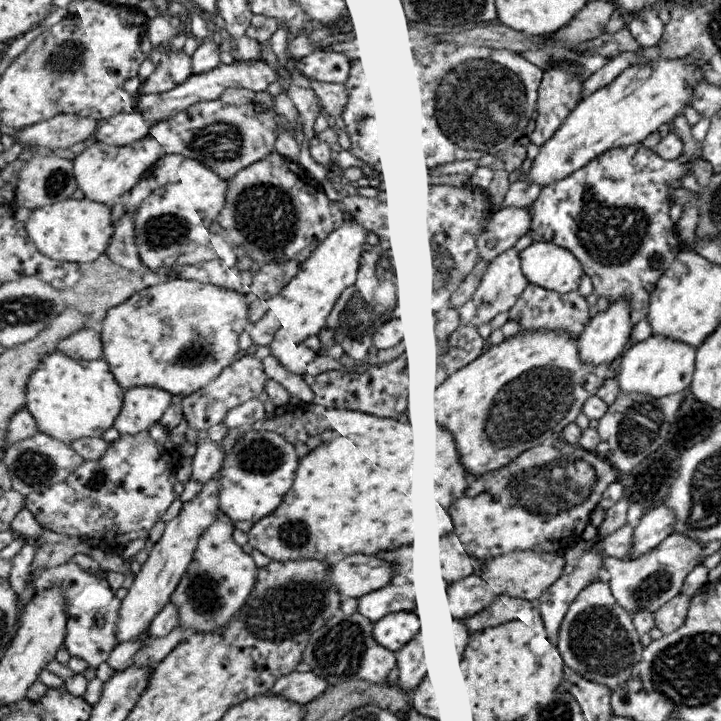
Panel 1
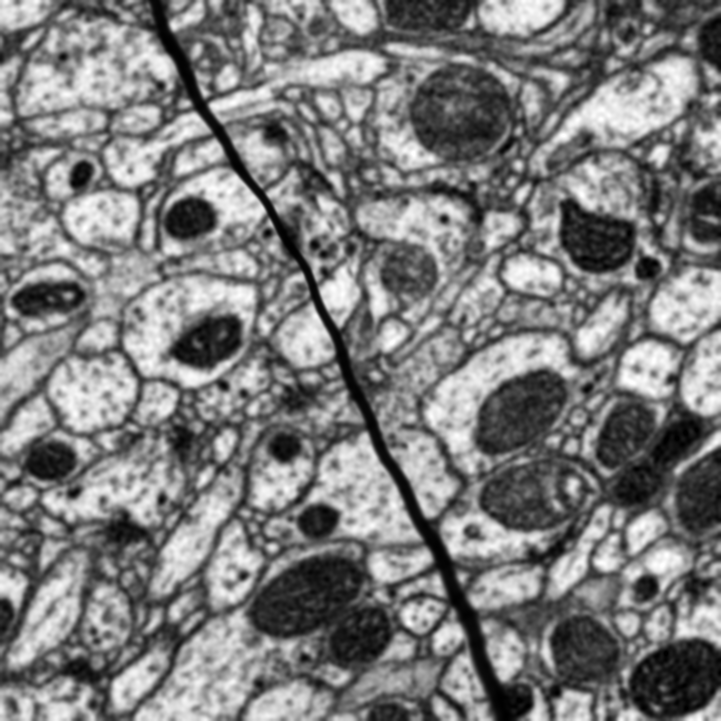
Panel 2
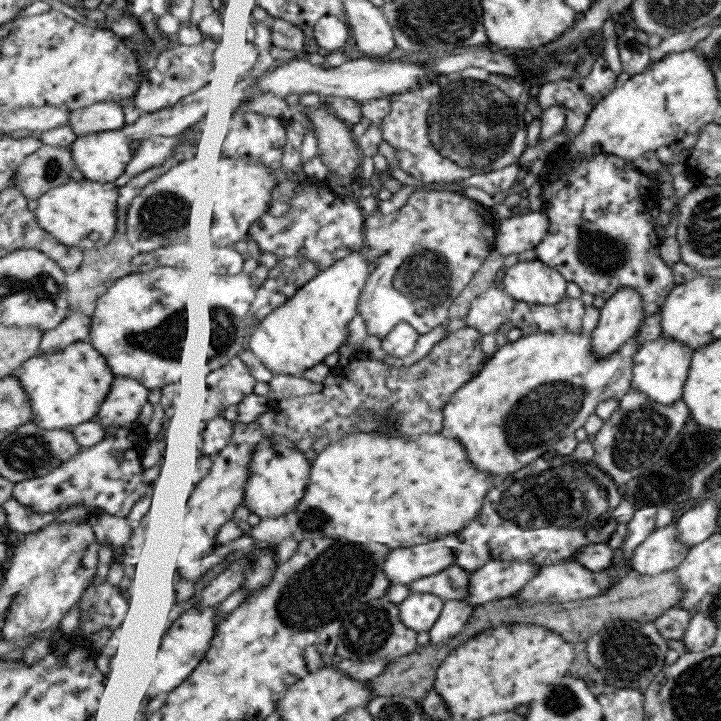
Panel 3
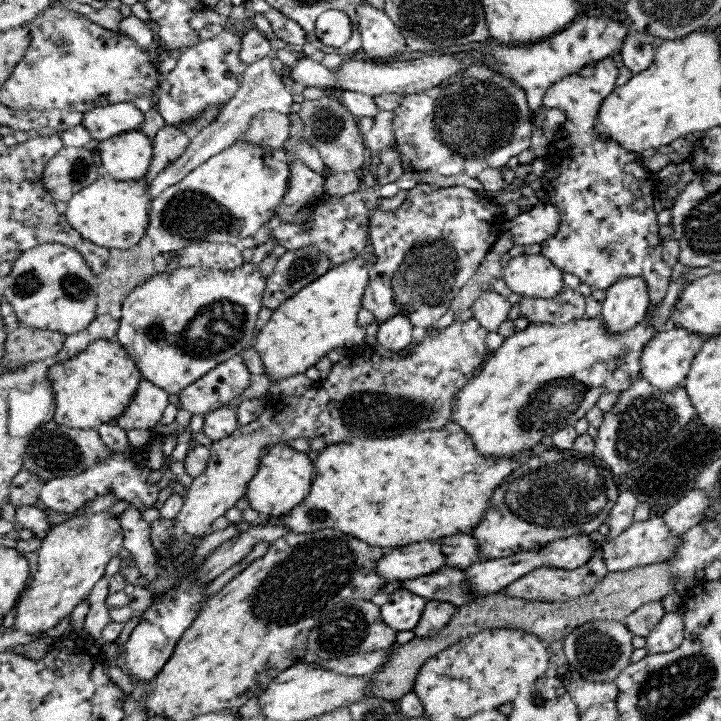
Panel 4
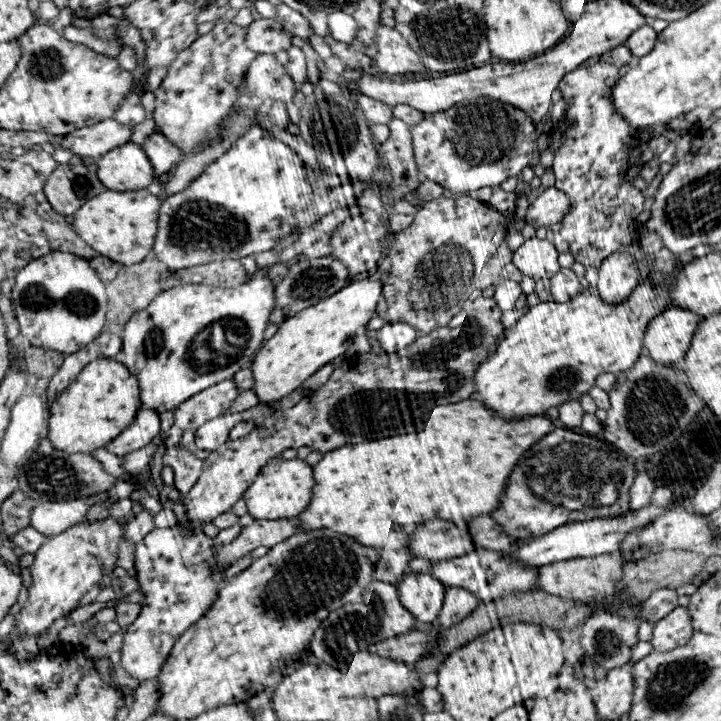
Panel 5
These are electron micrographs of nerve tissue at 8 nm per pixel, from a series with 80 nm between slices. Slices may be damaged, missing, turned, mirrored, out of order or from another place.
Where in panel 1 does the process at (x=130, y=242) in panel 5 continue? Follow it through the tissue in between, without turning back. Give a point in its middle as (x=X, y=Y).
(x=76, y=231)

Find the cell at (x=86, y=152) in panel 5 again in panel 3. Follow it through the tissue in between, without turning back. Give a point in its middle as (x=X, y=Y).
(x=101, y=117)

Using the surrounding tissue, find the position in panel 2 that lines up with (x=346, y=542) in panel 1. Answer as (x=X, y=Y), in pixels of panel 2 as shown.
(x=367, y=530)

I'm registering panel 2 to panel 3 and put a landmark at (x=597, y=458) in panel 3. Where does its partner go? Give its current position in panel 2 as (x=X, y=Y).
(x=582, y=451)

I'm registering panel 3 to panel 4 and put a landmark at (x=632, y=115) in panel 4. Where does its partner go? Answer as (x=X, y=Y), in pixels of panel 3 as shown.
(x=630, y=119)

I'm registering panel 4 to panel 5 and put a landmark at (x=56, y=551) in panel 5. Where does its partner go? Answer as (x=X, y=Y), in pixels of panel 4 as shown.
(x=68, y=532)

